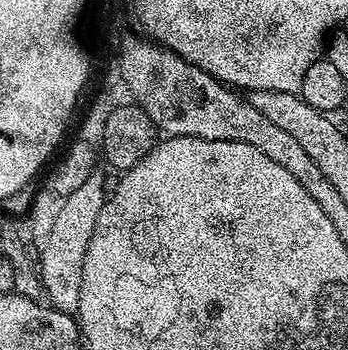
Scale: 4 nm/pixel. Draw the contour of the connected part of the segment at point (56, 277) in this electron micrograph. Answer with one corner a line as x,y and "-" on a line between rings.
92,176
86,183
67,197
62,198
59,210
52,214
48,228
45,230
46,242
42,245
42,259
38,268
46,277
47,302
65,313
75,314
79,307
80,275
83,274
84,251
88,251
88,239
92,239
92,230
96,227
96,219
100,219
100,211
104,207
108,193
102,190
97,176

